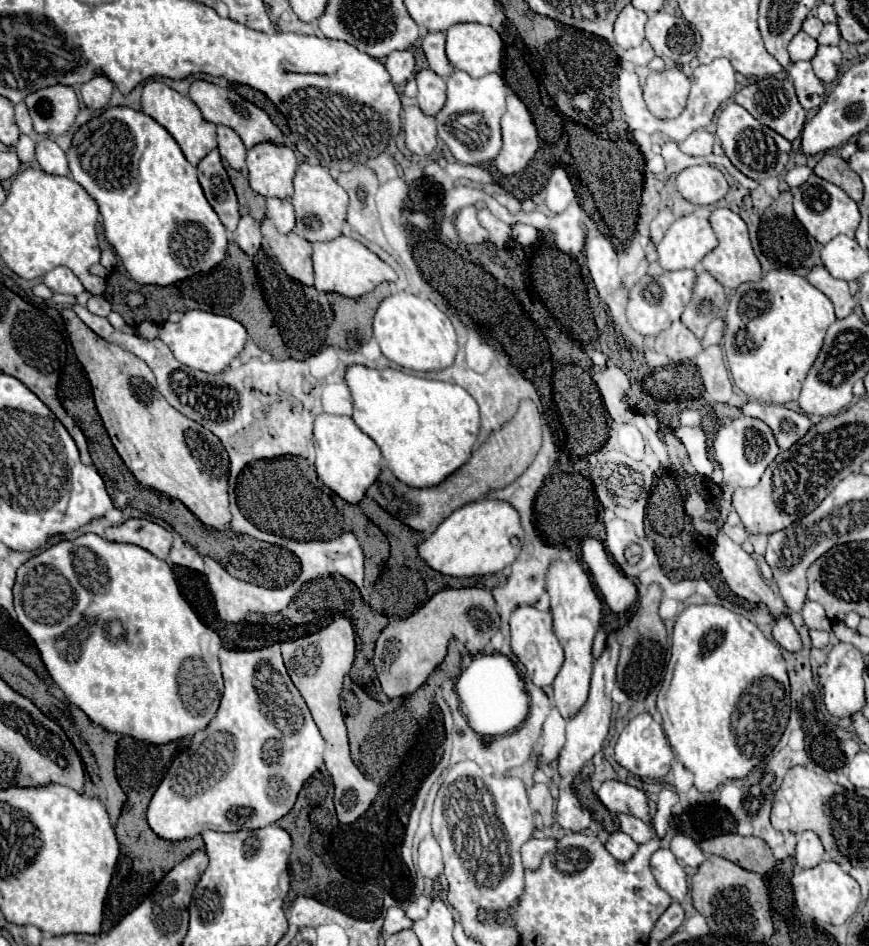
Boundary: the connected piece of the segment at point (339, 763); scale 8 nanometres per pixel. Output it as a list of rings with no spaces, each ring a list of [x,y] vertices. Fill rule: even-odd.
[[[337,616],[327,628],[319,630],[317,634],[293,640],[293,642],[283,642],[281,644],[281,654],[283,662],[287,666],[287,672],[301,692],[303,700],[307,702],[313,720],[317,728],[321,730],[327,750],[325,750],[325,766],[327,772],[333,778],[335,786],[335,812],[341,824],[351,824],[355,822],[361,814],[367,812],[371,802],[375,800],[379,788],[375,782],[367,780],[359,768],[353,764],[349,756],[349,744],[347,744],[347,730],[343,722],[343,714],[339,710],[341,702],[341,690],[343,690],[343,678],[353,666],[355,660],[355,632],[353,626],[347,618]]]

